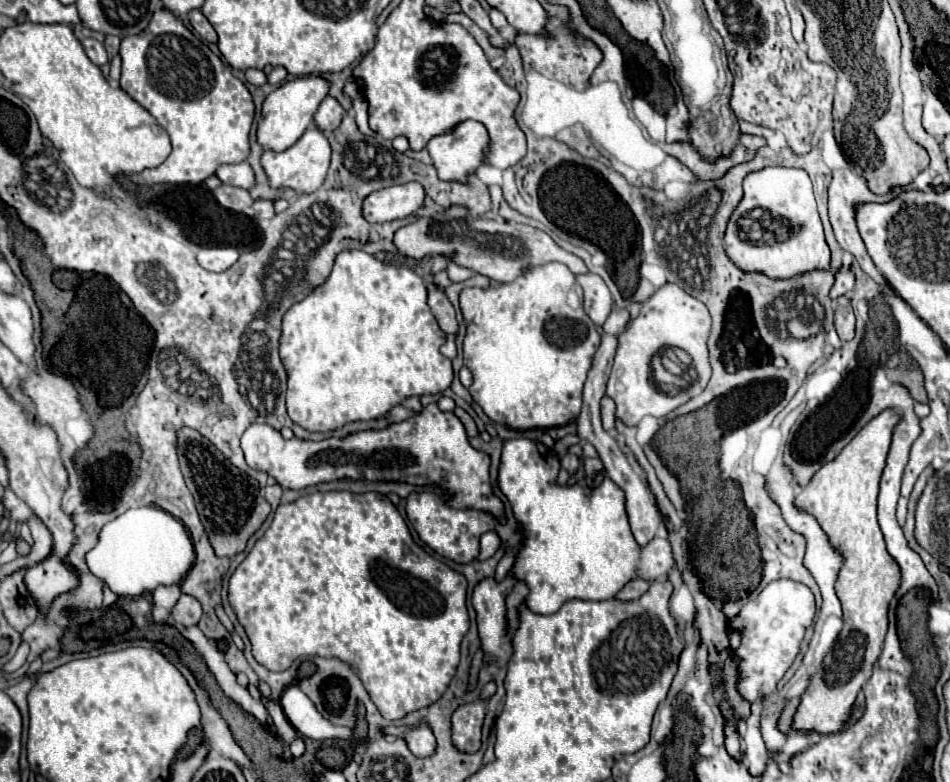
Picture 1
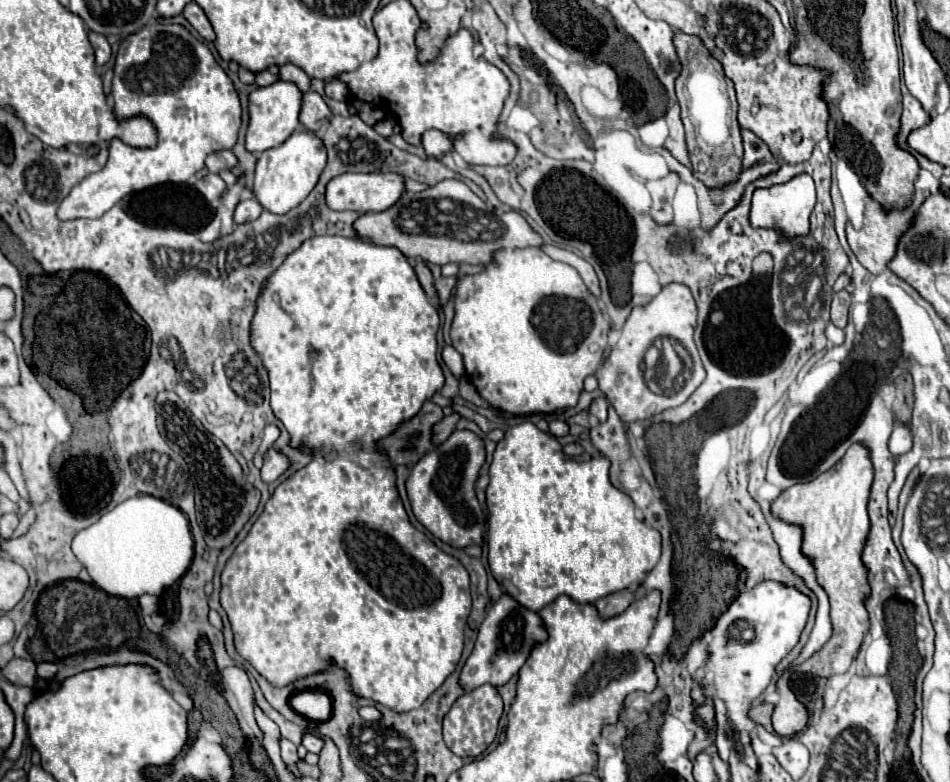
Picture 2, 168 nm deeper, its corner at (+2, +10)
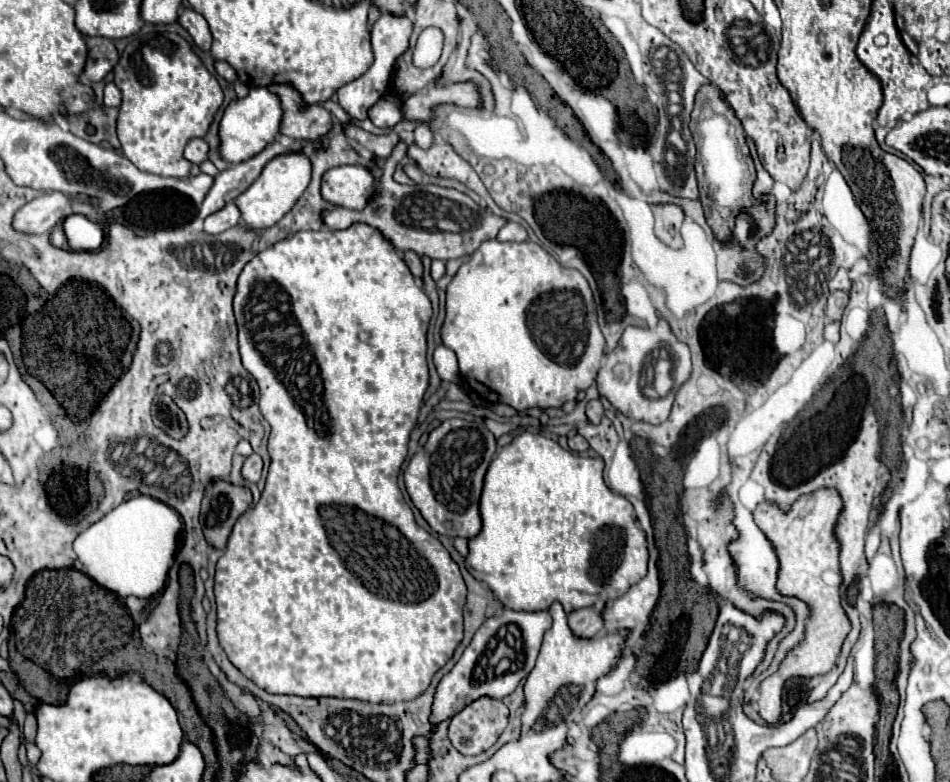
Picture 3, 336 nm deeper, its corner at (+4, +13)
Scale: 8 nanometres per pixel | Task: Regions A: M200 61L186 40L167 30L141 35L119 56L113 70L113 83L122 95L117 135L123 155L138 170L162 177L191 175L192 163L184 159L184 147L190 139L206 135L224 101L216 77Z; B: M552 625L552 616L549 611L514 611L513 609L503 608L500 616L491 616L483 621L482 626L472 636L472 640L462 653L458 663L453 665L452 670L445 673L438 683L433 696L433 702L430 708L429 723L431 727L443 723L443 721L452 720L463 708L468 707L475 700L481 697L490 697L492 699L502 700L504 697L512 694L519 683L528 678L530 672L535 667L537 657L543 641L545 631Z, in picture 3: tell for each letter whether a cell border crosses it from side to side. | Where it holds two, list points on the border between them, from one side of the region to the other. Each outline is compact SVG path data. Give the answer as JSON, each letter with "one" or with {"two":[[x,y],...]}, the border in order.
{"A":"one","B":"one"}

